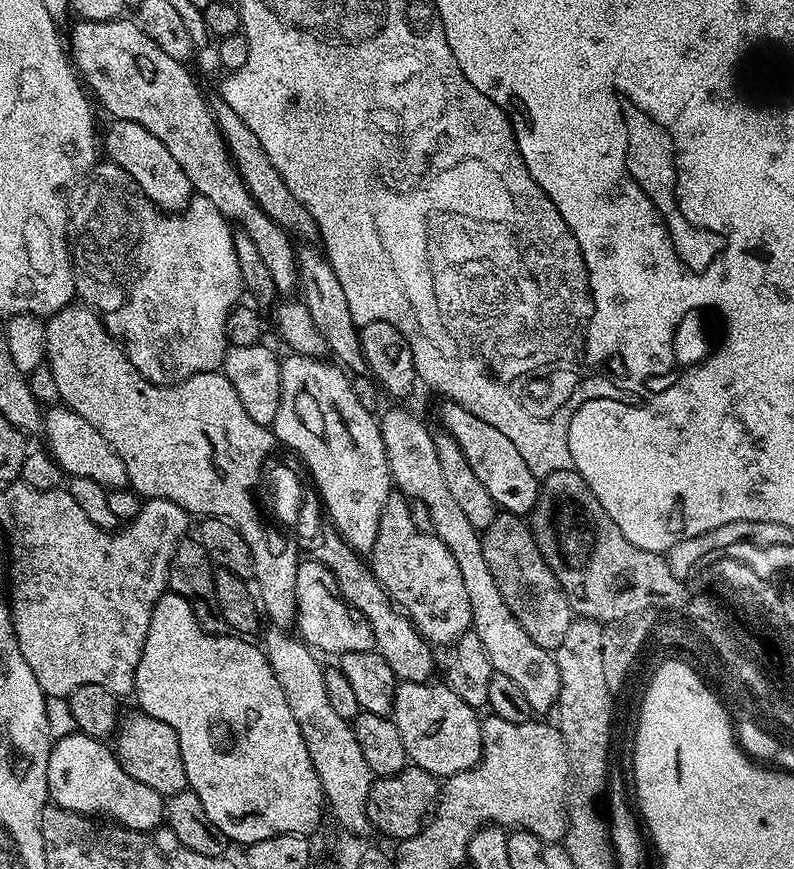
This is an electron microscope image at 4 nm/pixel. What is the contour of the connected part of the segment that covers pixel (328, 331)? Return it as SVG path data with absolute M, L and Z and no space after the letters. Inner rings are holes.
M316 246L301 247L296 253L299 299L303 300L306 310L310 310L310 318L314 318L314 326L318 326L318 334L322 334L331 359L349 373L363 373L366 365L360 345L360 328L350 314L342 282L338 282L338 274L334 274L323 251L319 247L312 247Z

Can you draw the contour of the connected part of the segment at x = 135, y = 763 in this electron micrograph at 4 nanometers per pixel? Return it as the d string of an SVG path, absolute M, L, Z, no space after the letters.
M125 715L115 733L116 761L126 770L126 774L130 774L130 778L138 778L142 786L150 786L150 790L165 798L187 789L186 766L182 762L182 746L178 746L178 734L174 734L166 722L158 722L158 718L135 715Z

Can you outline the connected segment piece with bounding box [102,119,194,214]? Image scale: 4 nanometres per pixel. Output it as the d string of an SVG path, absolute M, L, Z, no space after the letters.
M113 119L102 140L105 156L111 163L126 170L152 203L161 211L174 214L183 211L193 196L192 184L182 171L182 166L171 156L170 150L150 130L130 119Z

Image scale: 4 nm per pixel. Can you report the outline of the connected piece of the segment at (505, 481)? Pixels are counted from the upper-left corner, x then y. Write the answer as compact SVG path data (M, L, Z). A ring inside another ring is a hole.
M445 399L443 403L439 427L452 436L454 442L458 442L462 454L466 454L466 462L470 462L470 470L474 470L474 478L486 486L497 509L527 517L540 493L540 480L532 473L530 466L526 466L514 442L510 442L510 438L506 438L506 434L502 434L495 426L490 426L490 422L482 422L482 418L470 414L470 410L461 404L450 399Z

